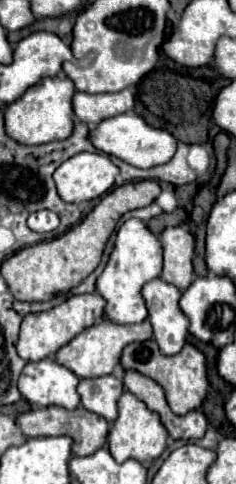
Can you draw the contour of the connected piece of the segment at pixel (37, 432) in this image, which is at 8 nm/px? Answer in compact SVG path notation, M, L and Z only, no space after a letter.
M54 405L44 407L44 409L36 409L36 411L28 411L18 417L18 425L22 427L26 437L48 437L48 435L72 437L74 439L72 451L74 451L74 455L80 455L80 457L94 455L100 447L104 447L106 439L108 439L108 431L110 431L110 423L104 417L100 417L92 411L86 411L82 405L72 411L62 409L62 407L54 407Z

